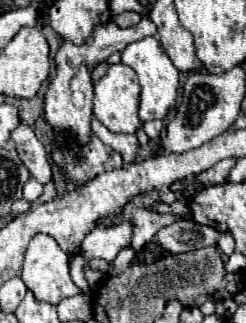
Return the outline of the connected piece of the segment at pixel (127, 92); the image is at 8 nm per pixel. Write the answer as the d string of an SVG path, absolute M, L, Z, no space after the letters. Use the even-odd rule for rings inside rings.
M112 65L94 85L94 115L112 133L134 133L138 121L140 85L134 69L128 65Z

